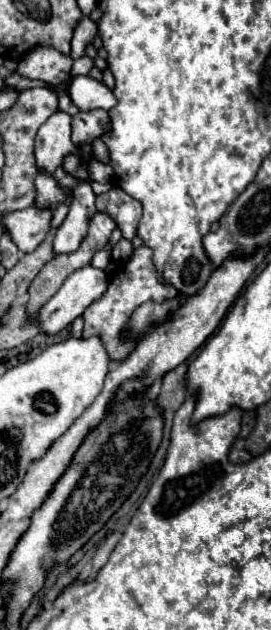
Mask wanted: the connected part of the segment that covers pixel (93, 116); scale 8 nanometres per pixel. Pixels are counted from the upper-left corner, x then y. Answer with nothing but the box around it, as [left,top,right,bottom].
[72,110,108,150]

